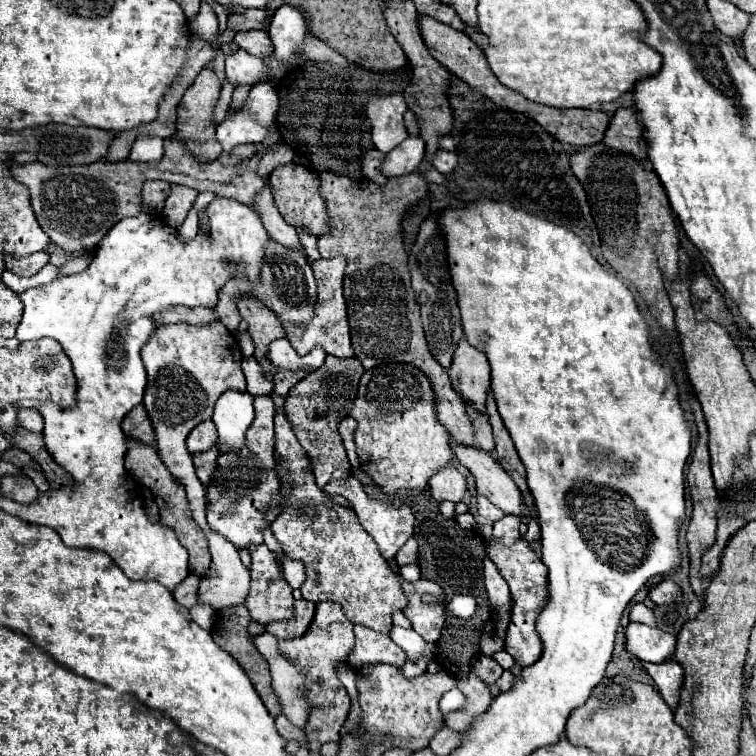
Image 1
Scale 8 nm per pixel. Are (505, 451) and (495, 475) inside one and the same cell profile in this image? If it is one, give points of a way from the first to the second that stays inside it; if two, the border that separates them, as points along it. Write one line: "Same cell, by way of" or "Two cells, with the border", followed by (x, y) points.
Two cells, with the border (493, 453), (495, 460), (523, 491), (522, 495), (527, 508)

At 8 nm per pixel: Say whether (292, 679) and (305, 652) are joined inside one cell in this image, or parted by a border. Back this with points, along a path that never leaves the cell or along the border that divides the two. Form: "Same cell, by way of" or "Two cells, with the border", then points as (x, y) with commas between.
Two cells, with the border (279, 641), (278, 649), (282, 652), (282, 655), (285, 655), (286, 659), (289, 659), (305, 675), (306, 692), (312, 710), (304, 730)

